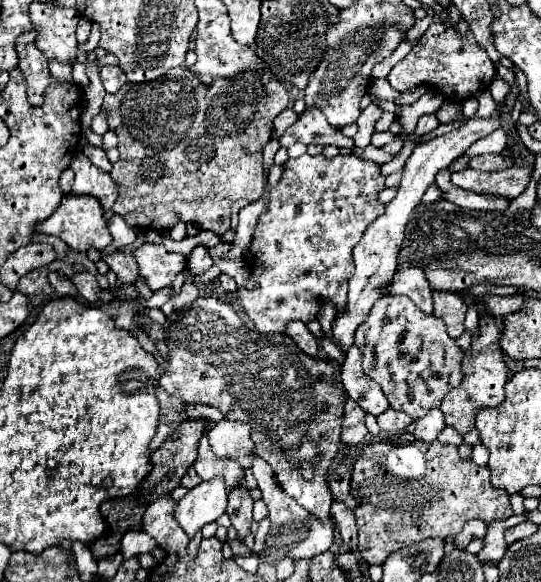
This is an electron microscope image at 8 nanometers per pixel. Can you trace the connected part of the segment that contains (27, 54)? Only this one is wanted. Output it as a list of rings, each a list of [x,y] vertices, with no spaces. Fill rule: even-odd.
[[[30,30],[28,34],[20,36],[16,40],[16,50],[18,50],[18,68],[22,70],[28,86],[28,102],[32,106],[42,106],[52,76],[48,70],[48,60],[34,46],[36,34],[38,34],[36,30]]]

